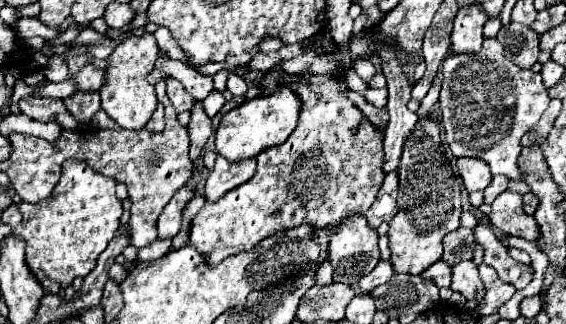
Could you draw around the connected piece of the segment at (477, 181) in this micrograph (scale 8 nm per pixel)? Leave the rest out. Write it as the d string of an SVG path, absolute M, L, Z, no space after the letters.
M458 158L458 170L468 194L476 190L484 190L492 180L488 164L478 158Z

